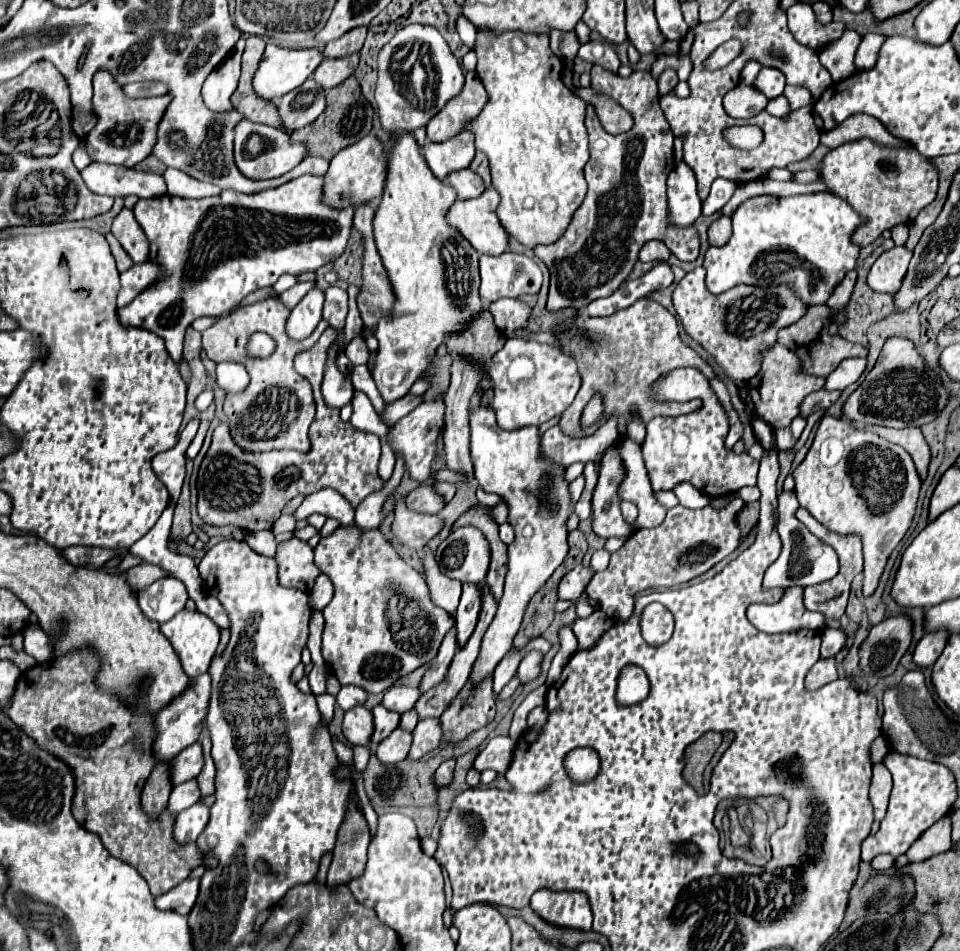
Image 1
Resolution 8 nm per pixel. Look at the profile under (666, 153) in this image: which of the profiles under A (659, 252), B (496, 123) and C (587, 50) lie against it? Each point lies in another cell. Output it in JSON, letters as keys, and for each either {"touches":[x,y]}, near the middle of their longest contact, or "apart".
{"A":{"touches":[654,240]},"B":{"touches":[585,180]},"C":{"touches":[605,67]}}

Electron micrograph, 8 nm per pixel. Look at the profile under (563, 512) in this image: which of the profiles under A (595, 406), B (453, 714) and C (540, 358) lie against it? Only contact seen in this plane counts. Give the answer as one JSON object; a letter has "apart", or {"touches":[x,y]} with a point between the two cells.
{"A":"apart","B":{"touches":[480,679]},"C":{"touches":[507,429]}}

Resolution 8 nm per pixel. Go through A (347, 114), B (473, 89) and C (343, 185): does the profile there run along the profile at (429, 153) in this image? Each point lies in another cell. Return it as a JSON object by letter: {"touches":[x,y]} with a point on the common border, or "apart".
{"A":"apart","B":{"touches":[448,140]},"C":"apart"}

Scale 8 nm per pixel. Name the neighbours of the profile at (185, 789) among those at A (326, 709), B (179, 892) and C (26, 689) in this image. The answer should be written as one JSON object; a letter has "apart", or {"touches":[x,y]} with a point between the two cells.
{"A":"apart","B":"apart","C":{"touches":[171,811]}}

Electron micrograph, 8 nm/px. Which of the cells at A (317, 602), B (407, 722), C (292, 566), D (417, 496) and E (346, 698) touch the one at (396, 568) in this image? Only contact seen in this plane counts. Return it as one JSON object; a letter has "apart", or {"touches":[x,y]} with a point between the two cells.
{"A":{"touches":[333,589]},"B":"apart","C":{"touches":[314,561]},"D":"apart","E":{"touches":[357,686]}}

